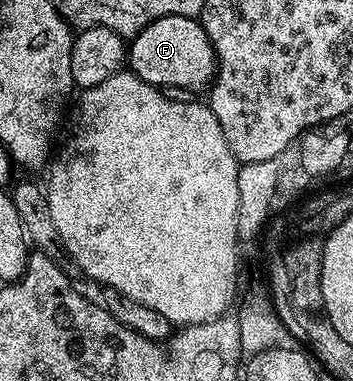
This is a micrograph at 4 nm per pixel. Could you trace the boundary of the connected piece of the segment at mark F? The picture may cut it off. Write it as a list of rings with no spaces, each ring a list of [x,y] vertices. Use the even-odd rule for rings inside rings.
[[[165,16],[156,18],[129,41],[128,68],[149,84],[180,86],[197,93],[213,81],[216,57],[208,34],[195,17]]]

